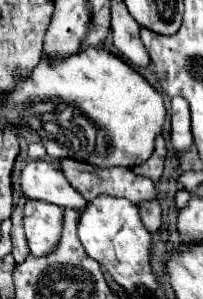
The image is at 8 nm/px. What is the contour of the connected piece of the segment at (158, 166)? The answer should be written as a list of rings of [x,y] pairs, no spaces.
[[[158,138],[156,140],[156,150],[150,156],[150,160],[146,160],[140,166],[136,166],[134,172],[138,176],[144,176],[144,178],[150,178],[150,180],[158,182],[162,172],[164,172],[164,158],[166,158],[166,142],[164,142],[164,138]]]

